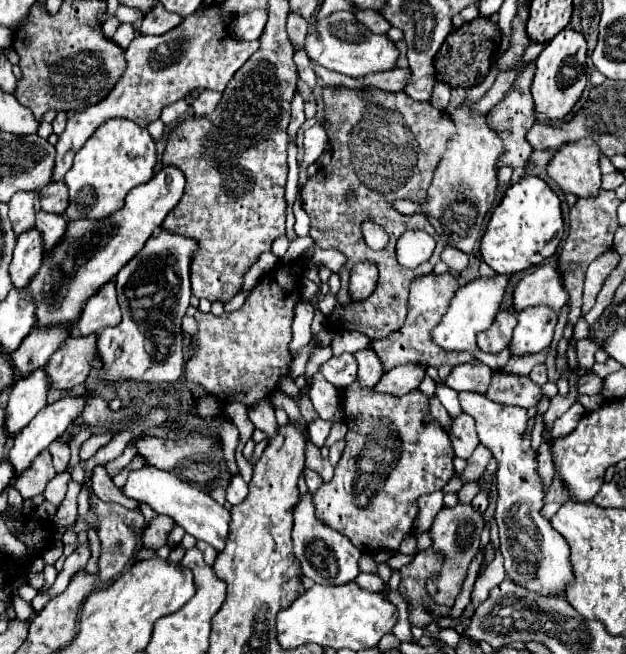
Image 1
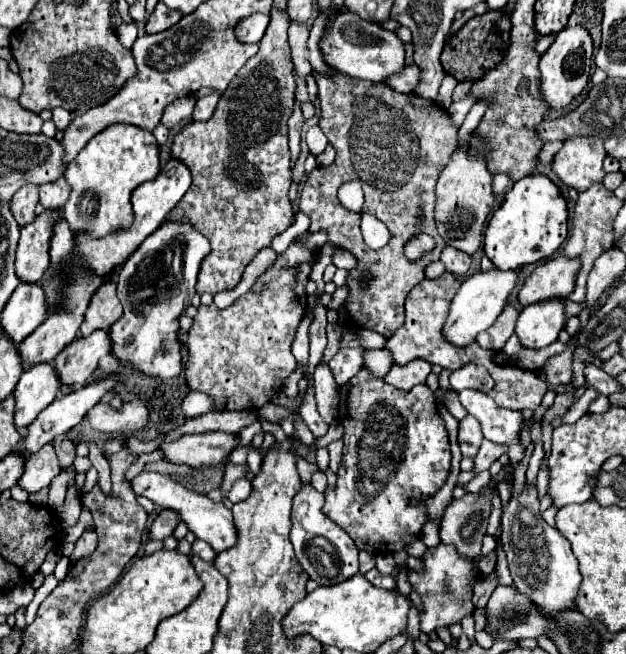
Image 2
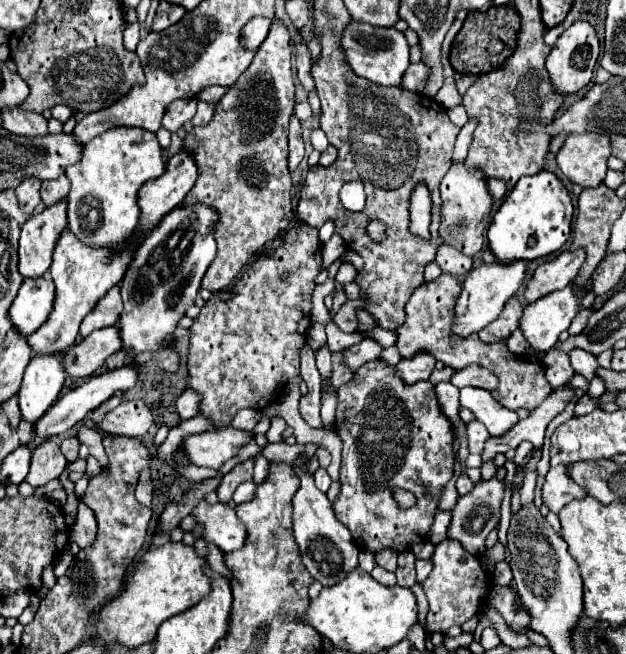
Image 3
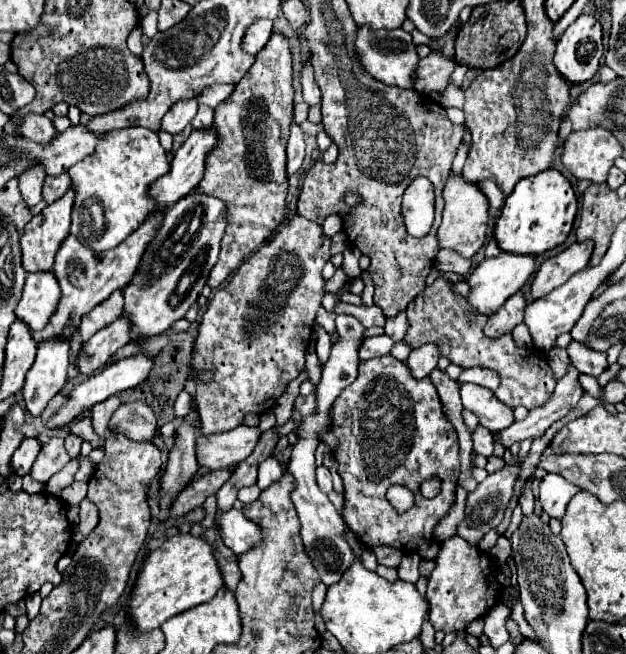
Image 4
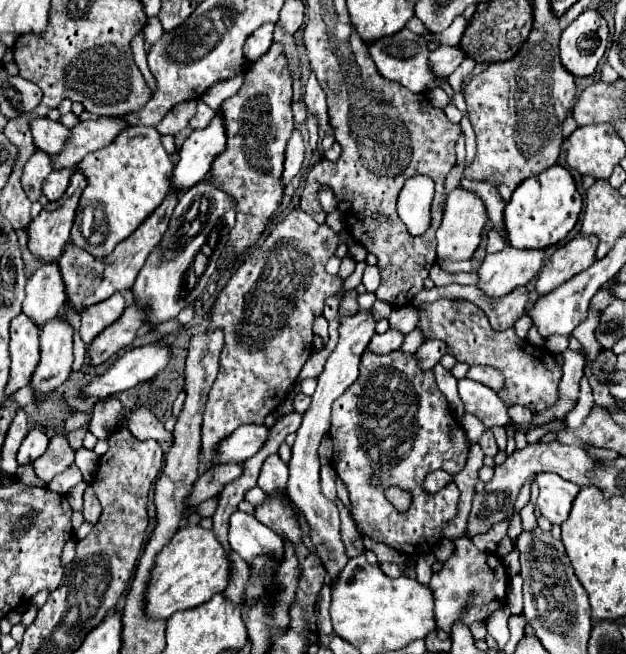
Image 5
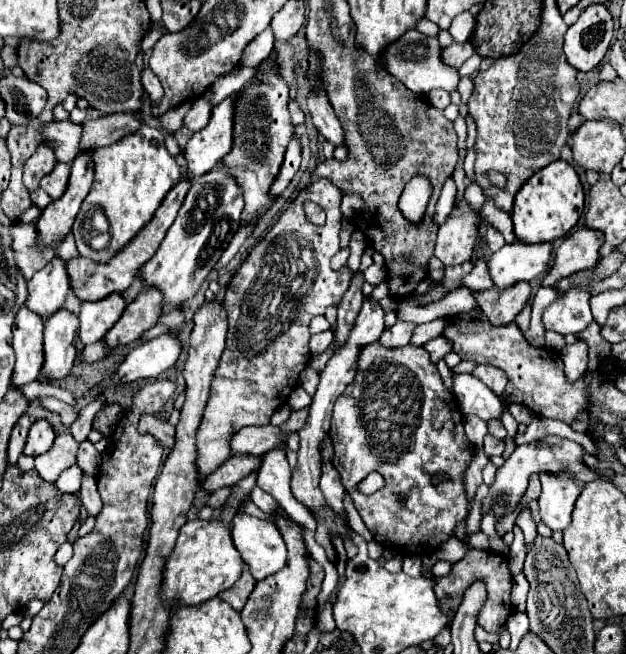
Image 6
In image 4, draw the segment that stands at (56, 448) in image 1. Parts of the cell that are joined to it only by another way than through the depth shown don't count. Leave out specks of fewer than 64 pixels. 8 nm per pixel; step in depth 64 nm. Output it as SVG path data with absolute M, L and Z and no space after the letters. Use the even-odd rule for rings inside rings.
M68 434L66 436L64 448L66 448L66 452L68 452L70 458L76 458L80 454L80 446L82 446L82 440L78 436L74 436L74 434Z

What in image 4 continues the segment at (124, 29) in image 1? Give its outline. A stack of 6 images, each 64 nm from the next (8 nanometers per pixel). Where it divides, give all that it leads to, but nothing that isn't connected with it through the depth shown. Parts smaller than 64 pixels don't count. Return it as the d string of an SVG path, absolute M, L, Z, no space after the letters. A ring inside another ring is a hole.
M136 26L130 34L128 34L128 50L134 54L134 56L140 56L142 52L142 28Z

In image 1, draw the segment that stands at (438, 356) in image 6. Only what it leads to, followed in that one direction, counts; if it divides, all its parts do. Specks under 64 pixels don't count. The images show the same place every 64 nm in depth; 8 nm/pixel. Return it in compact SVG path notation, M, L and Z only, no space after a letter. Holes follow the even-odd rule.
M418 364L396 366L380 378L380 382L374 386L374 390L392 394L392 396L404 396L406 392L414 390L420 384L424 374L426 374L426 370L420 368Z

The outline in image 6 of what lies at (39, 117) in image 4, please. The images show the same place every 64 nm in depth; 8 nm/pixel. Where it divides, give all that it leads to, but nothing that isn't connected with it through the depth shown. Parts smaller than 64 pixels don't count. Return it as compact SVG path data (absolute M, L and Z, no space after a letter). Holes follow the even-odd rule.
M70 120L50 122L42 128L42 144L52 144L58 162L72 162L78 156L78 142L80 142L82 126L72 124Z

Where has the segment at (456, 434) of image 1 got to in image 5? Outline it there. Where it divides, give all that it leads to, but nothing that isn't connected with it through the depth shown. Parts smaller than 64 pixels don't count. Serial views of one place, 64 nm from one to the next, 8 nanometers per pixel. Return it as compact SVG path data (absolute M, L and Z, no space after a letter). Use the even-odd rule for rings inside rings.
M484 430L484 432L482 432L482 436L480 436L478 444L480 444L480 448L482 448L484 456L496 456L496 454L498 454L496 440L494 440L494 436L492 436L492 432L490 432L490 430Z

